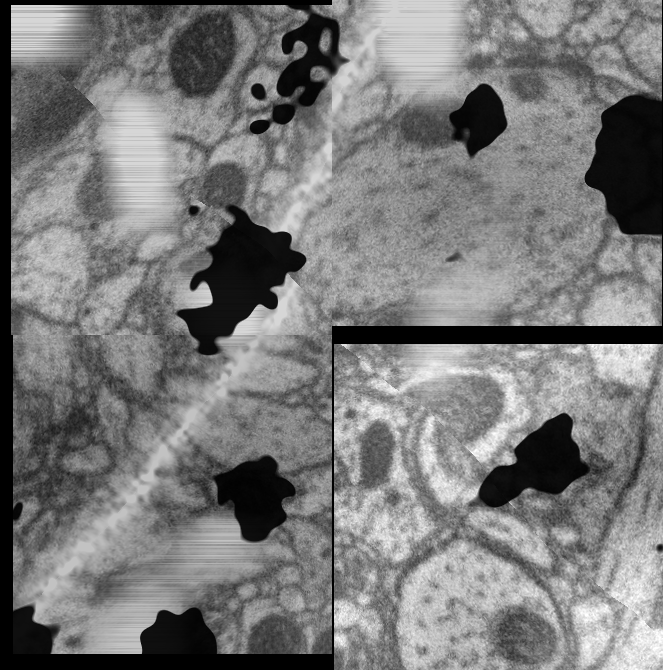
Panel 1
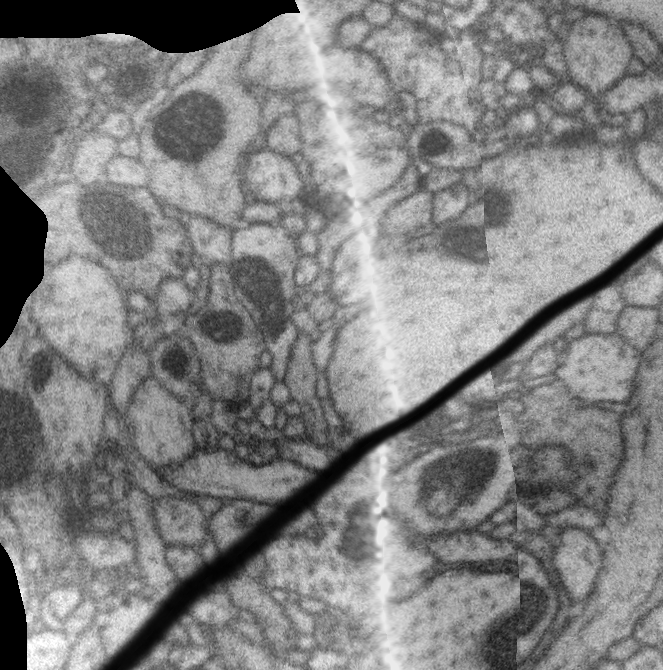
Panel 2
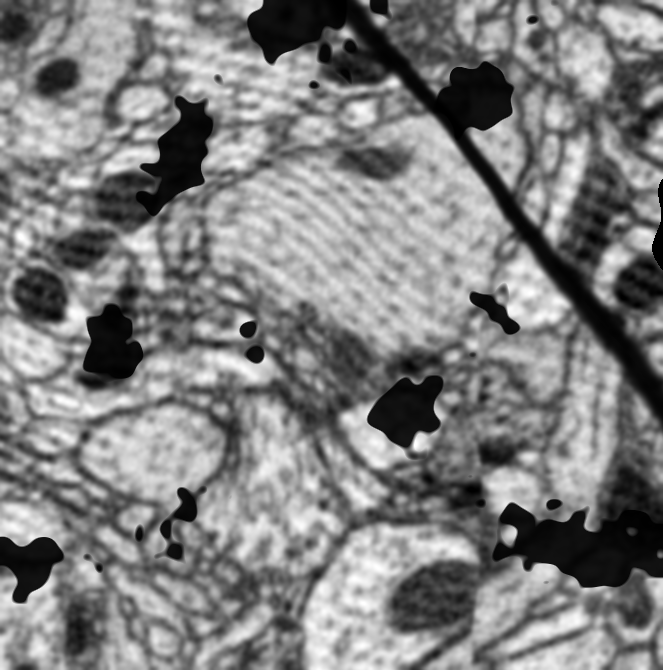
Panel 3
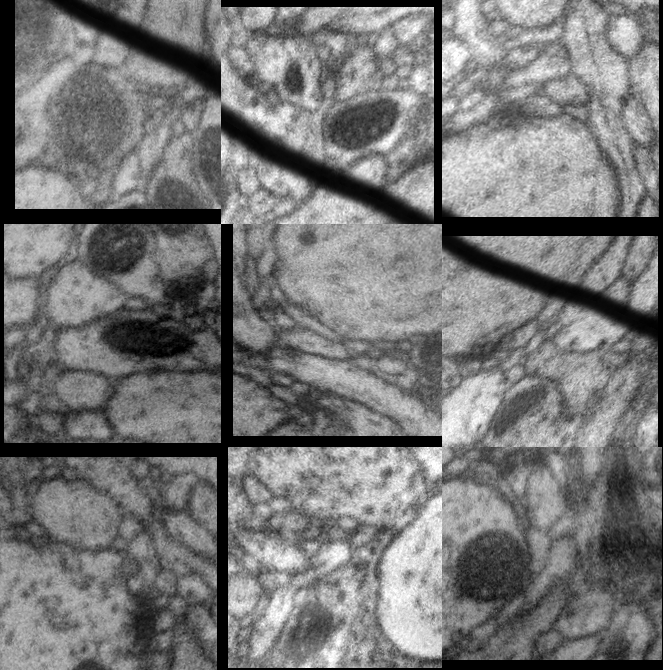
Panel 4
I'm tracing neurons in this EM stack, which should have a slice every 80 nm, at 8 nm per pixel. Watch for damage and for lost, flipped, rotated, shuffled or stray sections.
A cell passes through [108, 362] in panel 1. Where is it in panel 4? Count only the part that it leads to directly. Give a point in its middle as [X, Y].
[76, 296]

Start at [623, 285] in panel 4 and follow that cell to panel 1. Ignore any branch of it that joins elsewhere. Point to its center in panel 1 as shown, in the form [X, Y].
[651, 258]

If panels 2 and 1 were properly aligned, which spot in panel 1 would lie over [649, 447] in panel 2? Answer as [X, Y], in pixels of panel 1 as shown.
[661, 448]

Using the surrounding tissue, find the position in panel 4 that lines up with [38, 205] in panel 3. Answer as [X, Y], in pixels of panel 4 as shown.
[148, 142]

